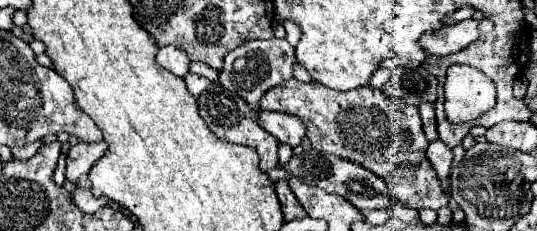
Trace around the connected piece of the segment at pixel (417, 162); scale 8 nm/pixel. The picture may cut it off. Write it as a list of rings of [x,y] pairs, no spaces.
[[[297,79],[283,81],[281,85],[269,89],[269,93],[261,97],[259,105],[265,111],[285,111],[297,115],[307,127],[307,137],[311,139],[313,149],[319,153],[333,153],[373,171],[377,177],[387,181],[389,189],[393,189],[397,199],[401,199],[407,207],[447,207],[439,179],[425,155],[429,143],[421,129],[417,107],[385,97],[381,89],[371,85],[357,87],[353,91],[335,91],[317,81],[301,83]]]

